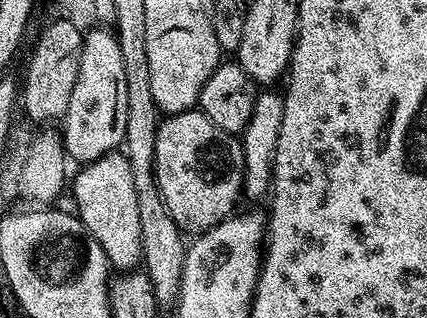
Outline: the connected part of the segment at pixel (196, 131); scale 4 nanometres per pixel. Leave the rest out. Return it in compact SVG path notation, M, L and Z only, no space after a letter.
M198 108L164 116L156 127L155 182L165 207L169 207L169 215L173 215L173 223L177 223L184 234L198 235L209 231L236 212L235 204L243 193L242 140L236 134L221 131L221 127L200 113Z

